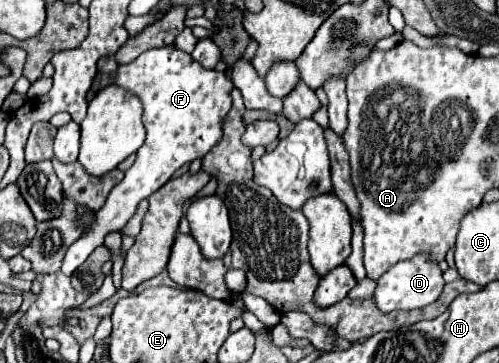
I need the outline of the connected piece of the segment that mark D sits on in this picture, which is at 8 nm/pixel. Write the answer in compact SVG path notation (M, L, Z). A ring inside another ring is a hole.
M417 254L417 258L399 262L395 268L385 272L377 280L377 288L375 288L377 308L381 312L425 308L425 306L433 304L439 298L443 286L445 286L445 282L441 278L441 268L437 264L433 264L433 262L429 262L429 258L425 258L425 254Z

